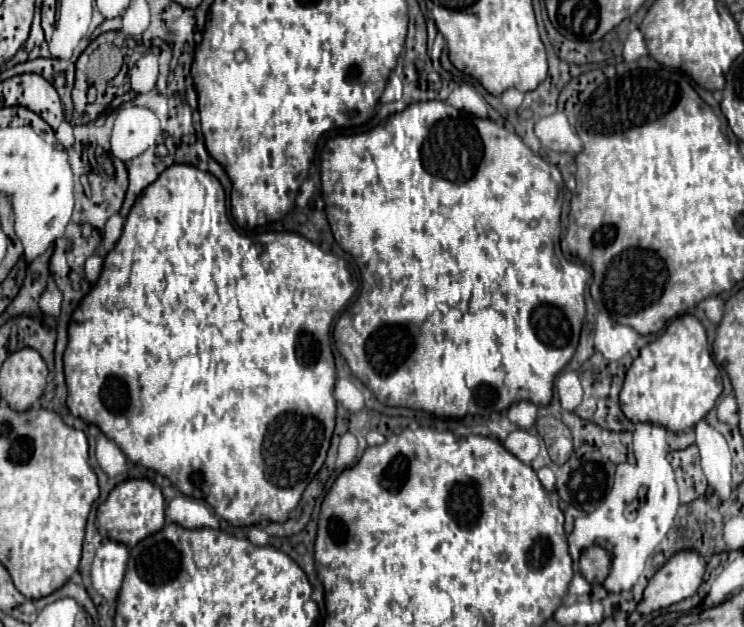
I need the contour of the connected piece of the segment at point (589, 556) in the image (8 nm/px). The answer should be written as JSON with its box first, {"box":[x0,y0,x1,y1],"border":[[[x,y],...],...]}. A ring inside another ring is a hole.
{"box":[580,546,610,582],"border":[[[590,546],[580,556],[580,572],[588,582],[604,582],[610,572],[610,554],[602,546]]]}

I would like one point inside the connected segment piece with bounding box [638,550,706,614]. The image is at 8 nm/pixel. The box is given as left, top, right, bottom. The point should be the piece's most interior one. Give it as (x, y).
(679, 578)

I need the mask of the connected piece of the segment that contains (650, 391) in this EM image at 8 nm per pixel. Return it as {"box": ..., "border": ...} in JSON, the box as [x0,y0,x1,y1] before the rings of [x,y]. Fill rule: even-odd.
{"box":[620,314,722,432],"border":[[[684,314],[674,318],[662,336],[640,350],[640,356],[626,372],[620,406],[634,424],[650,422],[678,432],[702,420],[714,408],[720,394],[722,378],[708,352],[706,330],[696,316]]]}

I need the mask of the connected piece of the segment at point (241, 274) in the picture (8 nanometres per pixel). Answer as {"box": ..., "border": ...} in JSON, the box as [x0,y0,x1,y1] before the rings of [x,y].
{"box":[64,164,356,526],"border":[[[172,164],[172,168],[166,168],[158,178],[156,182],[152,182],[136,200],[136,204],[132,206],[128,218],[126,218],[126,224],[124,224],[124,232],[120,236],[120,240],[116,242],[116,246],[106,254],[106,260],[104,260],[104,268],[96,280],[96,284],[92,286],[92,290],[80,300],[78,308],[74,310],[72,314],[72,320],[70,320],[70,326],[68,326],[68,346],[66,346],[66,352],[64,352],[64,374],[66,374],[66,384],[68,384],[68,408],[74,416],[82,418],[84,422],[90,422],[90,424],[96,424],[110,440],[114,440],[120,450],[128,456],[128,460],[132,460],[134,464],[142,464],[146,468],[152,468],[164,476],[168,476],[168,480],[186,496],[190,498],[202,498],[204,502],[208,502],[214,512],[224,518],[226,522],[230,522],[232,526],[252,526],[252,524],[258,524],[260,520],[272,520],[272,522],[286,522],[290,512],[296,508],[304,488],[310,484],[310,480],[316,476],[316,472],[322,468],[324,460],[326,460],[326,452],[328,452],[328,446],[330,446],[330,436],[332,436],[332,430],[334,430],[334,416],[336,416],[336,400],[332,396],[334,392],[334,382],[336,382],[336,368],[334,368],[334,356],[332,356],[332,348],[330,348],[330,326],[332,326],[332,320],[334,316],[350,302],[350,298],[354,296],[356,288],[352,286],[352,280],[350,280],[350,272],[346,270],[346,264],[344,260],[336,258],[334,254],[330,252],[324,252],[321,247],[306,240],[306,238],[296,232],[262,232],[260,236],[251,238],[250,236],[240,233],[234,224],[230,222],[230,218],[227,214],[226,198],[224,198],[224,190],[218,182],[216,176],[212,176],[210,172],[204,172],[204,170],[198,170],[196,166],[190,166],[190,164]]]}

